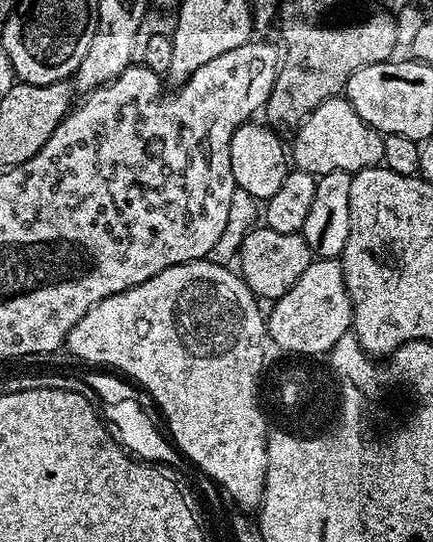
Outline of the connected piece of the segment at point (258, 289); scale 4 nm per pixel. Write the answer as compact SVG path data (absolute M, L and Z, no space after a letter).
M264 226L251 229L242 238L241 253L237 256L238 262L241 263L241 268L239 267L241 279L253 291L254 297L266 300L265 302L283 298L283 294L287 294L287 290L291 290L295 282L299 282L303 270L307 270L307 266L314 258L312 250L300 232L279 234L279 230L271 230Z

